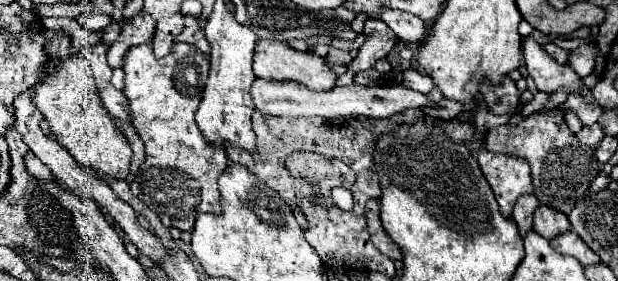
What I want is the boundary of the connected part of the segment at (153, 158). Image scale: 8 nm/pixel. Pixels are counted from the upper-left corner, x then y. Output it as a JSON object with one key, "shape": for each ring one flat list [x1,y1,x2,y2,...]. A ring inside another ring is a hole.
{"shape":[[174,42,170,54,164,58,154,56,152,44,138,44,124,56,122,70,126,74,122,92,130,102,134,130,146,146,146,162,130,182,132,192,160,216,164,226,192,230,196,214,222,212,216,182,228,166,224,144,206,142,194,122,210,58,186,42]]}

